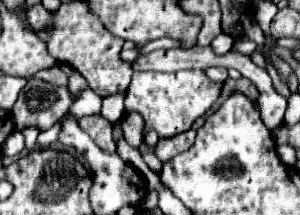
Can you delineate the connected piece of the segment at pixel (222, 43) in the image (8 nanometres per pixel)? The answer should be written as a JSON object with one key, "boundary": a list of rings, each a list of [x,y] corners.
{"boundary":[[[220,34],[220,36],[216,36],[214,40],[212,40],[212,50],[216,52],[216,54],[226,54],[230,48],[232,48],[232,42],[234,42],[234,38],[230,36],[230,34]]]}

